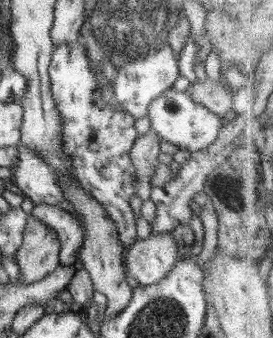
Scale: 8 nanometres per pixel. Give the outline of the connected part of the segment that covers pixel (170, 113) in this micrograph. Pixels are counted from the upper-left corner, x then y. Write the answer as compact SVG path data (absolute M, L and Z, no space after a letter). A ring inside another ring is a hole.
M174 88L164 91L160 97L156 97L154 101L150 102L147 116L150 120L151 129L162 140L169 141L179 149L190 152L213 148L225 122L202 104L192 101L189 92L178 92Z

